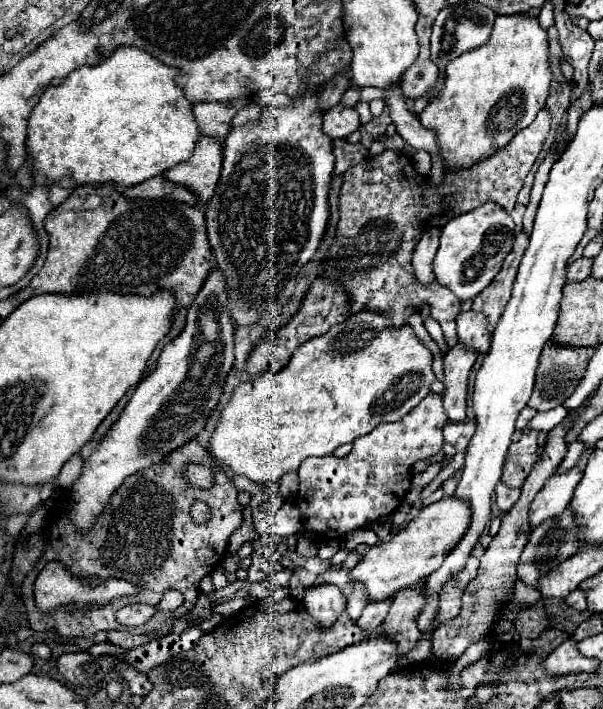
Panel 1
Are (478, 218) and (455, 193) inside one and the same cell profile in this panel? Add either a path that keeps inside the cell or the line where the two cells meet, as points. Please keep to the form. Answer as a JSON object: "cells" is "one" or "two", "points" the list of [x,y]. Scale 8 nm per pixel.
{"cells":"two","points":[[442,228],[449,219],[476,209],[487,201],[498,203],[505,211],[511,214]]}

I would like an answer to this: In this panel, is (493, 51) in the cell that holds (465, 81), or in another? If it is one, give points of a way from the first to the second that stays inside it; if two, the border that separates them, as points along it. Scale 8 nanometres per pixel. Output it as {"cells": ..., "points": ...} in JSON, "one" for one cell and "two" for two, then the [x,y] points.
{"cells":"one","points":[[467,68]]}

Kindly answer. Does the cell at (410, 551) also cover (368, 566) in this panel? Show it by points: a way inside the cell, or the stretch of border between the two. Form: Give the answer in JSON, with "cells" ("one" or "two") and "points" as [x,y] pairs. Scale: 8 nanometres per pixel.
{"cells":"one","points":[[382,565]]}

